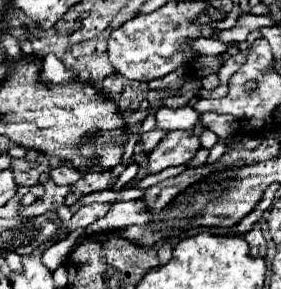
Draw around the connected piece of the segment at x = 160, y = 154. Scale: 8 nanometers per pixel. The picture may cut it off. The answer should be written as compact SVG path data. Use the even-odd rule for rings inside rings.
M197 123L197 133L181 133L181 131L173 131L173 133L167 133L159 143L157 147L149 153L147 157L147 167L141 167L137 177L131 179L129 183L125 183L123 187L125 189L131 189L131 187L137 187L139 181L145 177L145 175L151 175L151 173L159 173L167 167L173 167L173 165L185 165L195 153L197 149L201 147L199 145L199 133L203 131L205 127L201 123Z

